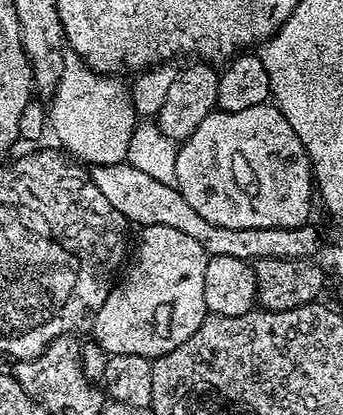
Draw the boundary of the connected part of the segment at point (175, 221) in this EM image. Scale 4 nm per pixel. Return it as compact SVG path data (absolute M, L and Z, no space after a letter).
M129 164L96 166L88 176L98 196L110 208L111 213L136 224L138 228L148 226L169 226L191 238L205 255L209 257L234 257L236 260L253 262L255 260L302 260L313 259L314 230L310 224L298 228L253 228L246 231L234 231L231 228L216 228L202 218L179 194L177 187L164 185L149 178Z

